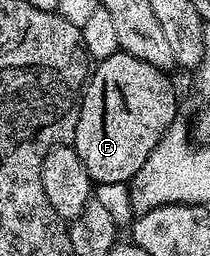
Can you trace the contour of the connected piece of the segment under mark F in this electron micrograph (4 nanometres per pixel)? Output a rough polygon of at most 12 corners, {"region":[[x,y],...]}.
{"region":[[117,52],[91,71],[74,143],[131,183],[176,118],[169,75]]}

